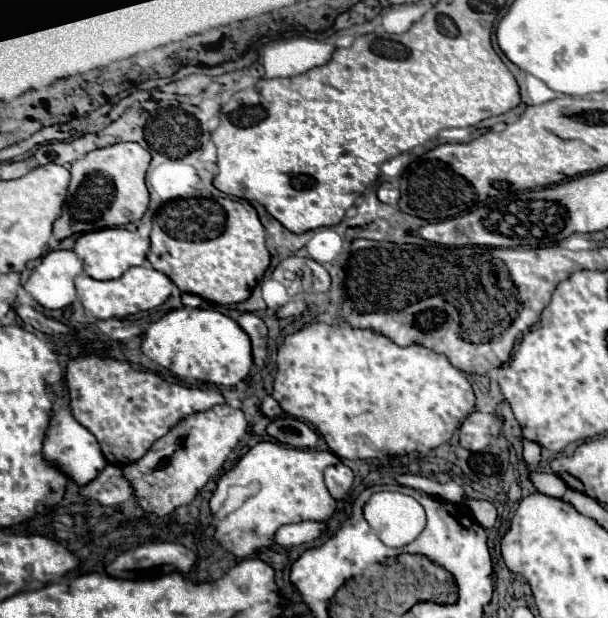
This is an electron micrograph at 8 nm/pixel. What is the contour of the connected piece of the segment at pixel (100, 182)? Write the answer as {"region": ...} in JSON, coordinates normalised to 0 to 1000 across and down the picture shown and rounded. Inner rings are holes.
{"region":[[[197,230],[178,239],[151,243],[138,256],[118,262],[115,304],[102,346],[89,359],[89,382],[95,388],[118,379],[138,379],[164,369],[204,366],[211,359],[230,356],[243,340],[243,307],[237,298],[237,282],[247,265],[247,246],[234,243],[224,230]]]}

